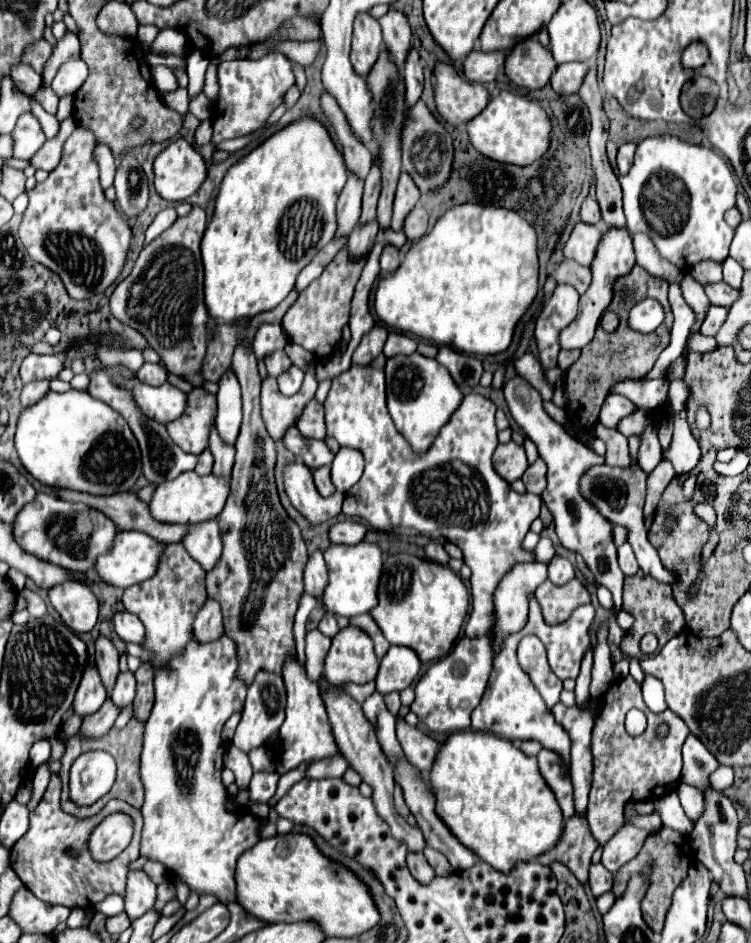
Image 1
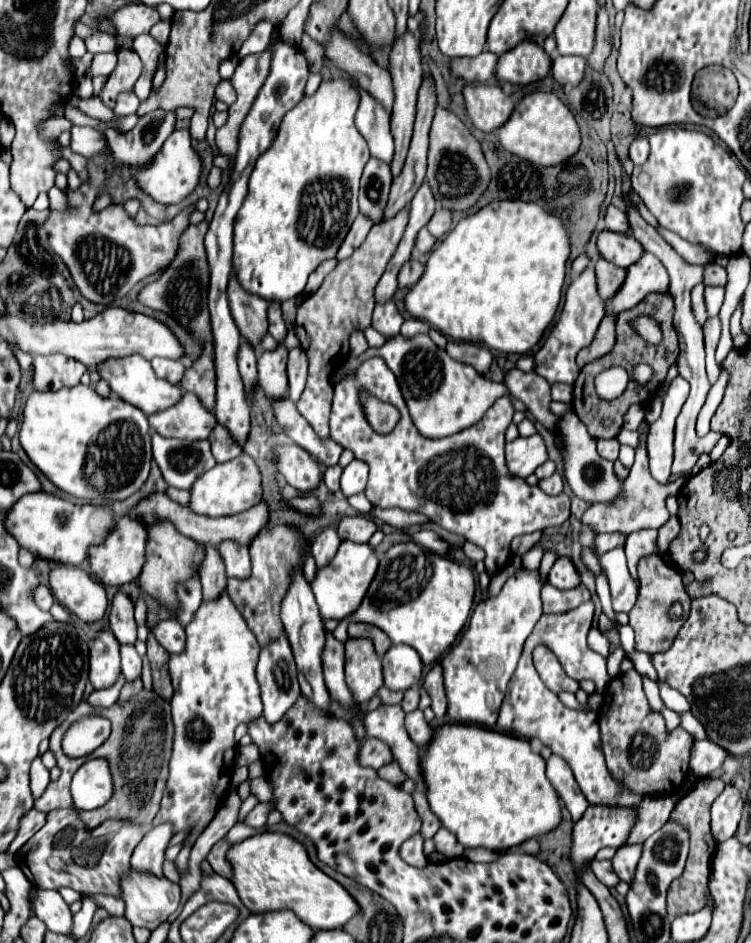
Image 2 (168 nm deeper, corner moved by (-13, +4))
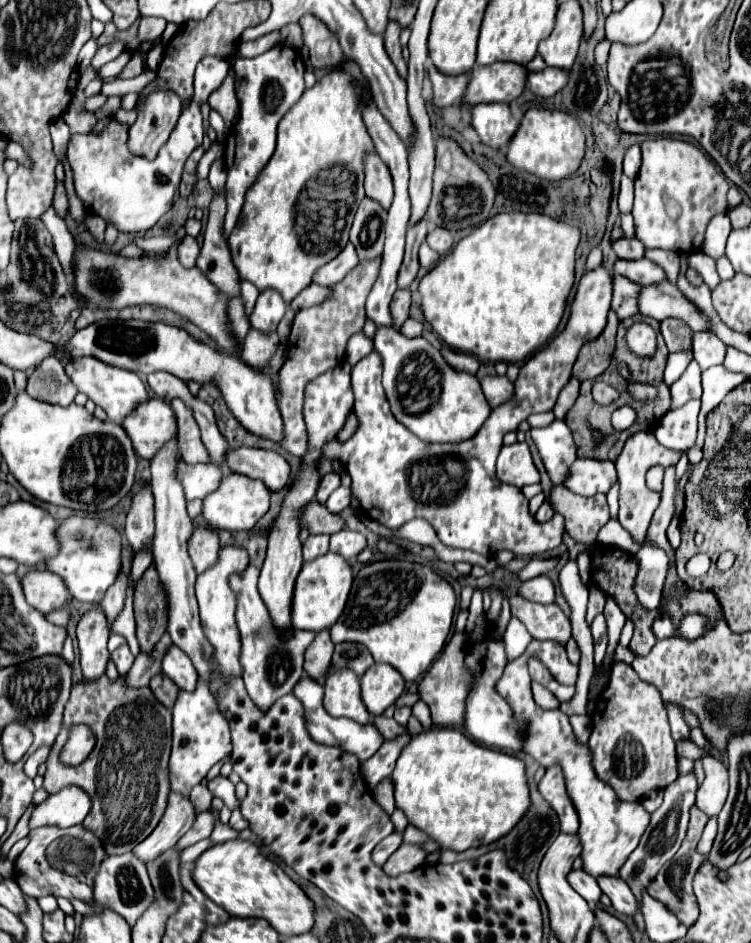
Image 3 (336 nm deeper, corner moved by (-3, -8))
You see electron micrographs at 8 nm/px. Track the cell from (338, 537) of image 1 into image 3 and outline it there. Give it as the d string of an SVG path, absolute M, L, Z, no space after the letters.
M341 530L341 532L335 532L331 536L331 552L343 556L345 560L351 560L355 558L363 548L367 546L367 540L363 534L359 532L353 532L353 530Z

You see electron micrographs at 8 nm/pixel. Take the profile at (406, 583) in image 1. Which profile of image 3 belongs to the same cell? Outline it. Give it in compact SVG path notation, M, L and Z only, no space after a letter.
M377 560L359 570L347 606L329 632L335 644L359 642L369 648L375 662L391 664L407 682L415 682L445 646L455 606L457 596L451 584L429 566L409 560Z

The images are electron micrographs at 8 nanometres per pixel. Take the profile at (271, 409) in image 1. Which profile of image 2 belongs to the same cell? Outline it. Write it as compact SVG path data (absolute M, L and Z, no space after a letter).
M283 342L277 344L275 350L261 352L257 358L257 380L261 388L265 390L267 398L271 396L287 396L289 386L287 386L287 348Z

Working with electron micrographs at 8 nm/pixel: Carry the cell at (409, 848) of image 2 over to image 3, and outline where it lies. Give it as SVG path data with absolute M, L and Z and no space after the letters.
M399 832L387 836L387 838L373 850L373 862L379 864L379 866L383 866L383 864L389 860L389 856L401 846L401 842L403 842L403 836L401 836Z

